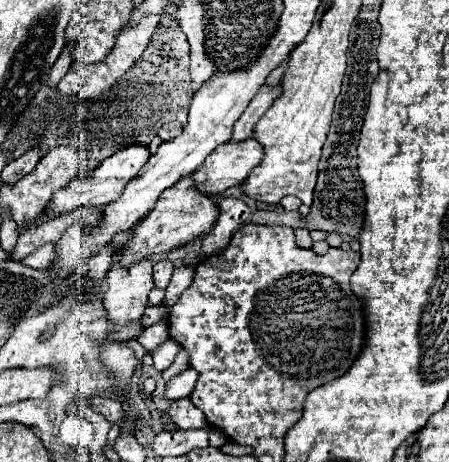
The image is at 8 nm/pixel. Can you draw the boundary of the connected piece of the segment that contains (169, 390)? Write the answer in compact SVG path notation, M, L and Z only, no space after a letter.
M186 368L184 372L172 376L172 378L166 382L166 386L164 386L164 398L168 398L168 400L178 400L178 398L190 396L192 390L194 390L194 386L196 386L196 378L198 378L198 374L196 374L196 370L192 370L192 368Z

